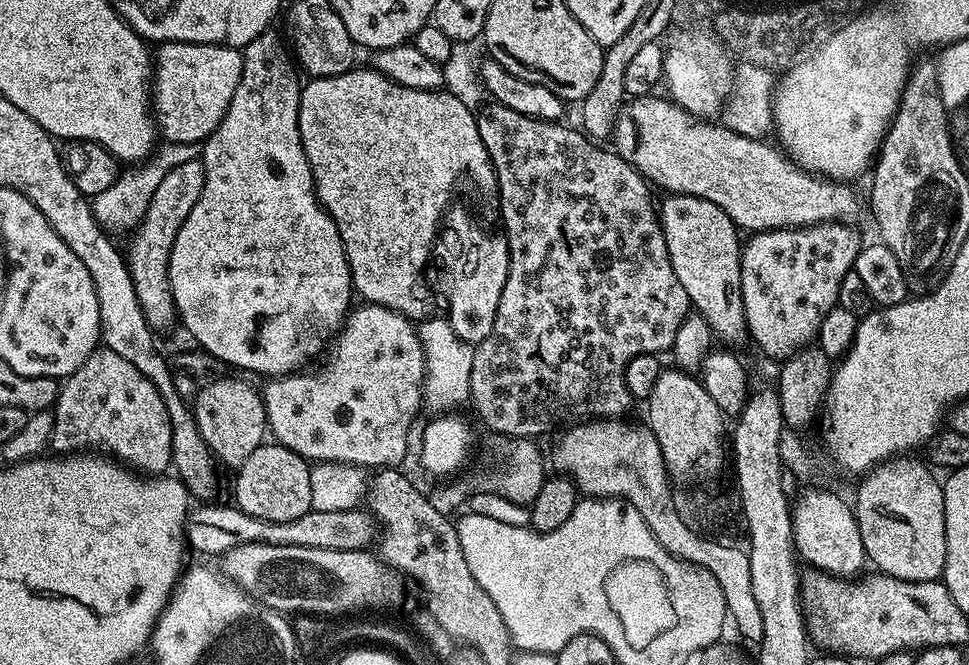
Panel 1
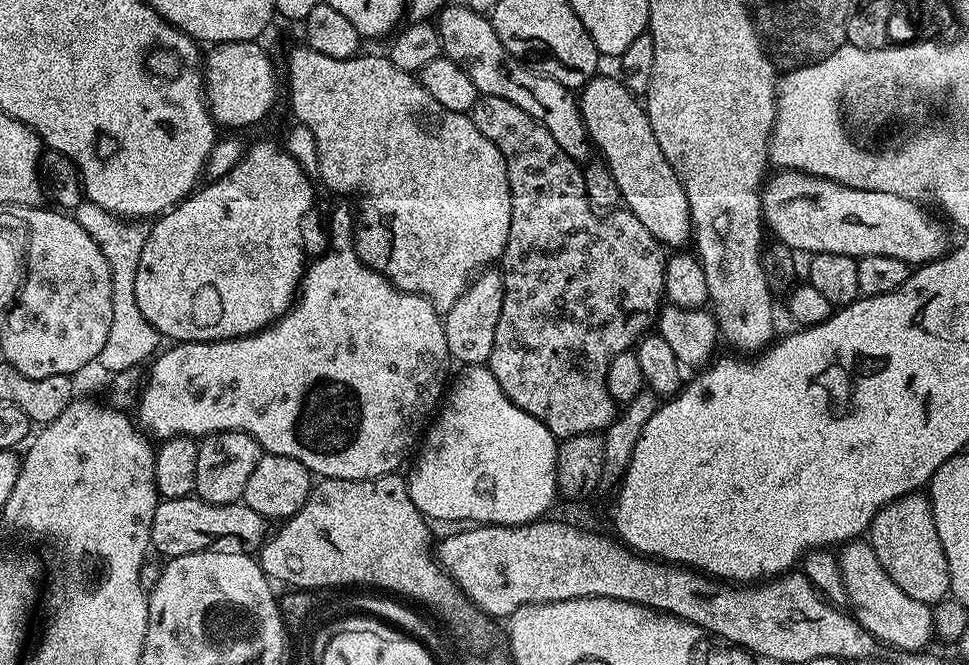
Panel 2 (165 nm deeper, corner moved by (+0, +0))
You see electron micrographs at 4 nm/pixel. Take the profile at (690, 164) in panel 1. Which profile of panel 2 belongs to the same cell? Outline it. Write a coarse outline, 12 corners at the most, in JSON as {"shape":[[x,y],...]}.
{"shape":[[780,170],[767,231],[793,253],[939,260],[948,232],[882,190]]}

